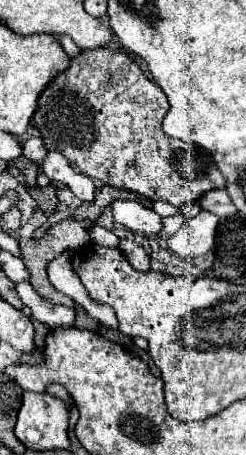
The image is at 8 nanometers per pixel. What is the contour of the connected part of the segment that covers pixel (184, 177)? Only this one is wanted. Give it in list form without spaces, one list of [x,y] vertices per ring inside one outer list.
[[[103,47],[75,55],[71,59],[71,65],[51,79],[51,83],[39,97],[33,125],[41,131],[41,139],[47,151],[63,153],[69,165],[73,169],[79,169],[79,173],[113,187],[137,191],[147,199],[161,199],[175,207],[181,207],[185,203],[197,201],[205,191],[225,187],[225,177],[221,177],[213,157],[203,147],[173,139],[163,133],[161,121],[167,109],[169,103],[159,85],[147,79],[127,53]]]

